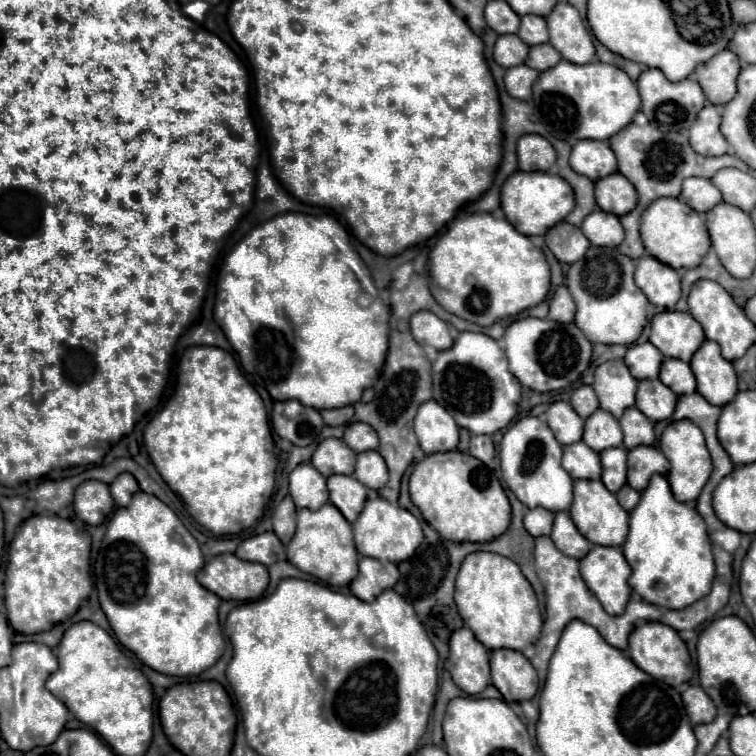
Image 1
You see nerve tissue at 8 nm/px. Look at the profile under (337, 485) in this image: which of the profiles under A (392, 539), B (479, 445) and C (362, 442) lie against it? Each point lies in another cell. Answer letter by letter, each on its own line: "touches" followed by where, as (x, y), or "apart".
A: touches (362, 509)
B: apart
C: apart

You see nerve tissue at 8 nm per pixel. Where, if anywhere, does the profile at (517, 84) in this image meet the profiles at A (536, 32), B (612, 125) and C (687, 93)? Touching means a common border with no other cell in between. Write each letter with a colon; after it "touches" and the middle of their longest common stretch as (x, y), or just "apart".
A: apart
B: touches (532, 87)
C: apart

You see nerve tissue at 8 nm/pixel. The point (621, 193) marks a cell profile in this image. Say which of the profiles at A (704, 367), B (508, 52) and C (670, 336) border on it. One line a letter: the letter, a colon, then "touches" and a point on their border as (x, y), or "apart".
A: apart
B: apart
C: apart

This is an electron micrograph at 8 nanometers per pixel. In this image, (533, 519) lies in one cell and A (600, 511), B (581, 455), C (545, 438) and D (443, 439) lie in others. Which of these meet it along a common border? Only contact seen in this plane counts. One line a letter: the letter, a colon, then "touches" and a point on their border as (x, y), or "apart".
A: apart
B: apart
C: touches (541, 507)
D: apart

